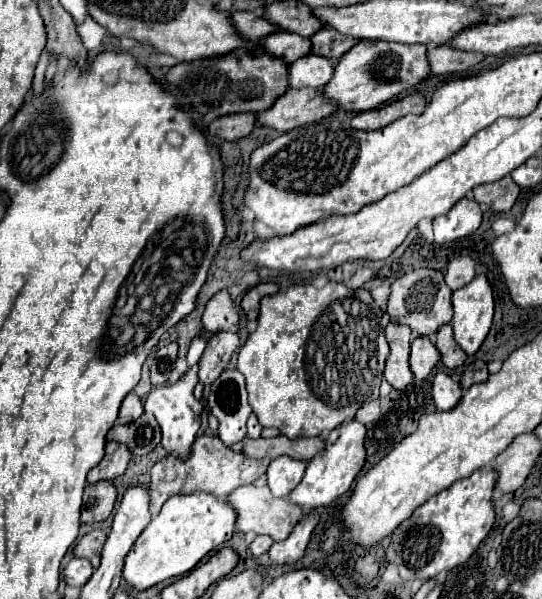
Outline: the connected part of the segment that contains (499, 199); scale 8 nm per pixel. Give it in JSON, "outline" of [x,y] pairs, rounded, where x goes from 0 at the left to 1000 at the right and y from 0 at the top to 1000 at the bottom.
{"outline":[[[935,292],[924,302],[876,312],[873,316],[873,329],[876,329],[880,339],[895,339],[902,349],[910,349],[917,356],[932,356],[932,352],[939,352],[950,342],[950,336],[958,329],[958,319],[961,316]]]}

